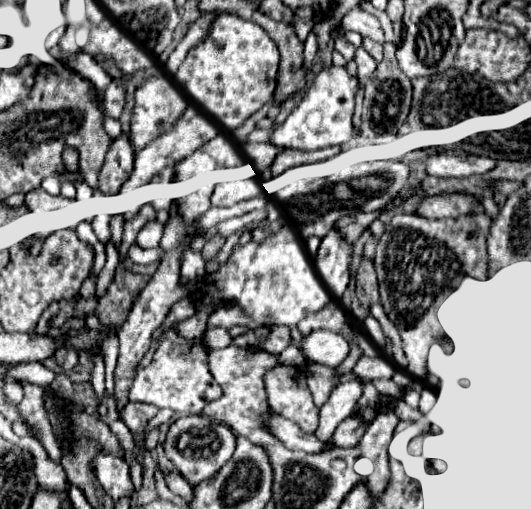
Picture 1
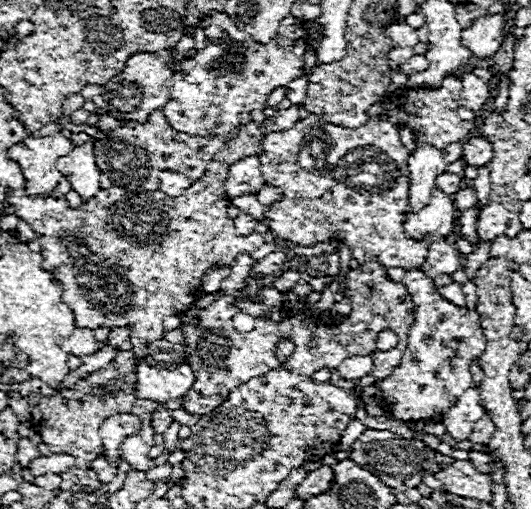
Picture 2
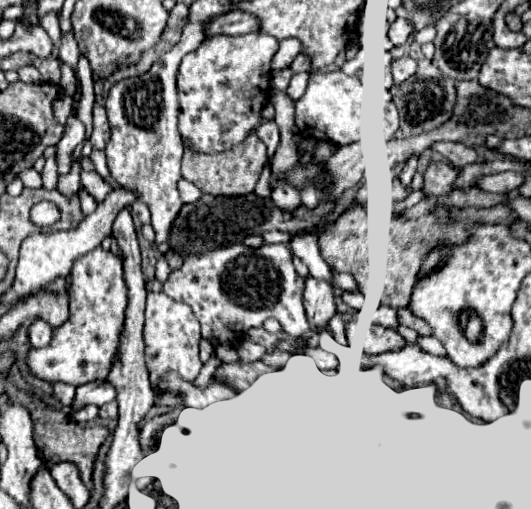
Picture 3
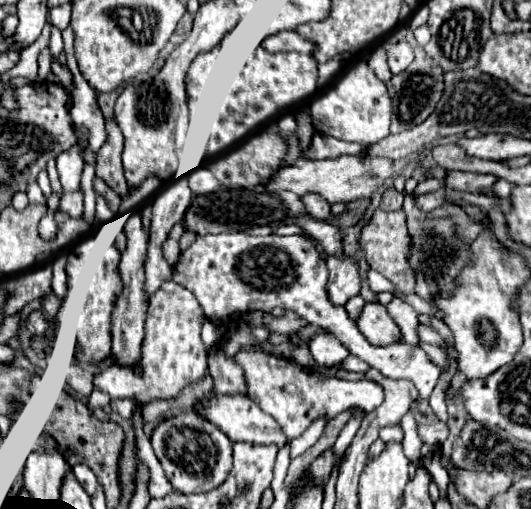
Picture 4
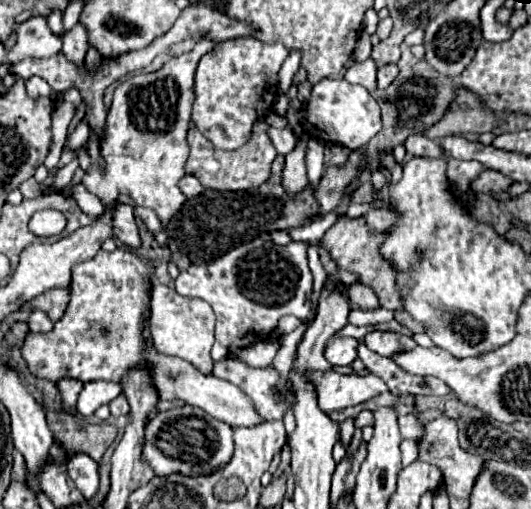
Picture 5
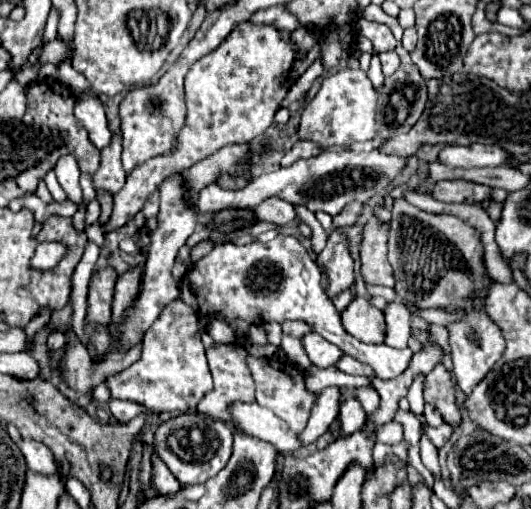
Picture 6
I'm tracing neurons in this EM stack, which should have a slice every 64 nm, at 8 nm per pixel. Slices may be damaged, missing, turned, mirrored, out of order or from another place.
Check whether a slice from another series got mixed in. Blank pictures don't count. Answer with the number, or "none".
2

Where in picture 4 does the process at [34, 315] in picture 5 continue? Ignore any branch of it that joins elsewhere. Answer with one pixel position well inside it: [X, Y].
[37, 324]

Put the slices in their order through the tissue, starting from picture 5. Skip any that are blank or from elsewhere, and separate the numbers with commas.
5, 3, 4, 6, 1

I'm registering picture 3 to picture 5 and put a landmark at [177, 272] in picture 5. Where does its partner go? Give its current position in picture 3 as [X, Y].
[168, 276]

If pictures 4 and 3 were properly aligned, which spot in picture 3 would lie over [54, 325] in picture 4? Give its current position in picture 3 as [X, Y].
[64, 341]

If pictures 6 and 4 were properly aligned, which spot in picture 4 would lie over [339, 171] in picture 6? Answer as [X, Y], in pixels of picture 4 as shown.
[357, 170]

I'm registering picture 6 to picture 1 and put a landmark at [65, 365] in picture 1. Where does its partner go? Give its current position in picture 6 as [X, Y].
[57, 359]

